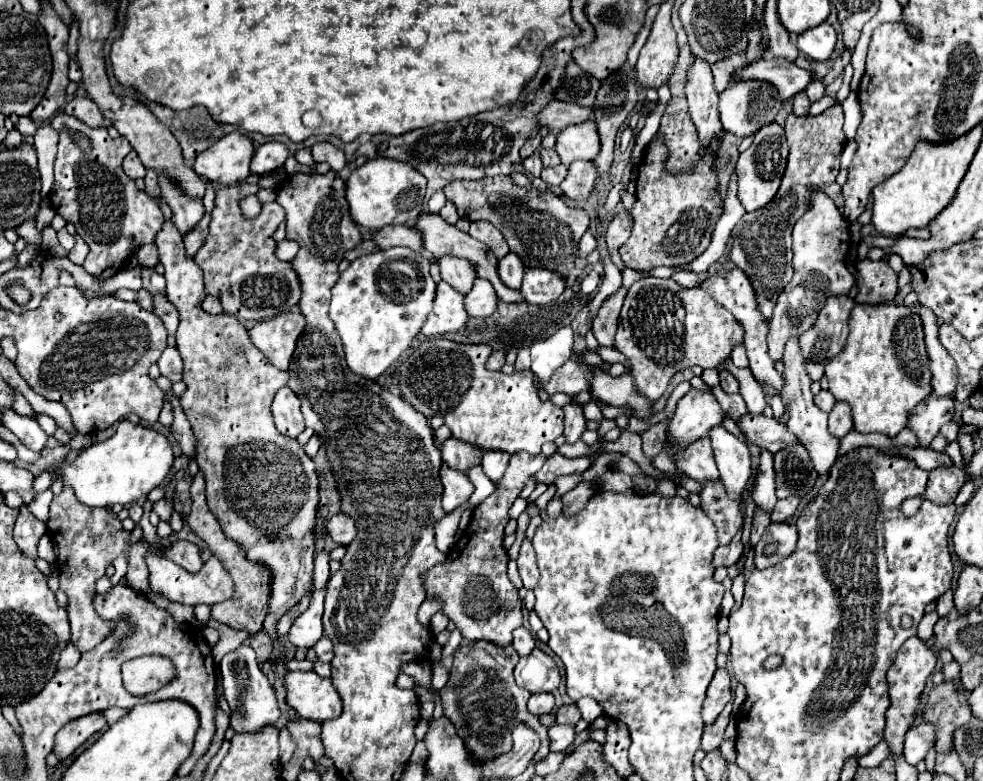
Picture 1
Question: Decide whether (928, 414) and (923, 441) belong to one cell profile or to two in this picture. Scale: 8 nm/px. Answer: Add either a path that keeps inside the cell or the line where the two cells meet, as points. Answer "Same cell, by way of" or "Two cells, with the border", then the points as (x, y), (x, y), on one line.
Same cell, by way of (923, 436)

